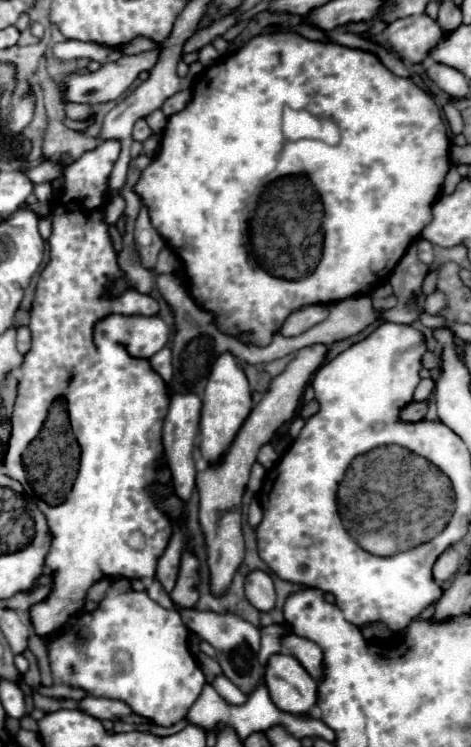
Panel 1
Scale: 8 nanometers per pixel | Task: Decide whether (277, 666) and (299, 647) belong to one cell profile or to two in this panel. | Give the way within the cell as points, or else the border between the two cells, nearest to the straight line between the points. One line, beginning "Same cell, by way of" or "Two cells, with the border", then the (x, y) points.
Two cells, with the border (284, 652), (291, 653), (297, 658), (301, 666), (318, 681)

